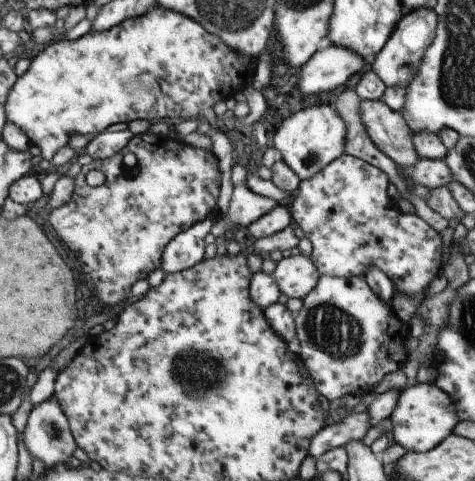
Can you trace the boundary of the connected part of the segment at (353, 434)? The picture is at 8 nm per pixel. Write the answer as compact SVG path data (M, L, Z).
M366 411L344 414L341 418L331 418L319 429L307 447L307 455L316 459L329 449L344 447L347 441L361 440L370 428Z

